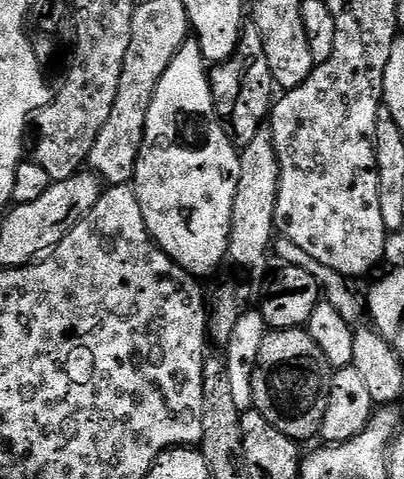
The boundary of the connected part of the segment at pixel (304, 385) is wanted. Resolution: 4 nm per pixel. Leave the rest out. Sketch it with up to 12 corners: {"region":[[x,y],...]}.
{"region":[[306,328],[272,329],[253,408],[297,443],[320,436],[329,359]]}

